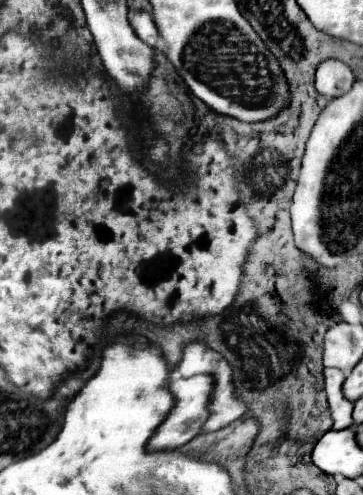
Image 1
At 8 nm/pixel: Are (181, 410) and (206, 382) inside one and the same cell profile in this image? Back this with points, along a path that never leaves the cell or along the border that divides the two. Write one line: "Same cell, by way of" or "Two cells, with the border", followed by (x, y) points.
Same cell, by way of (188, 409)

